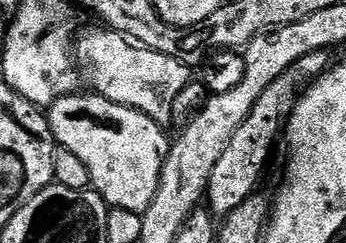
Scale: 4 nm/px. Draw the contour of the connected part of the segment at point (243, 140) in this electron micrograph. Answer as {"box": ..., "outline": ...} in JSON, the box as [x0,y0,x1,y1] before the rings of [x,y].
{"box":[206,51,330,219],"outline":[[[314,51],[298,59],[298,63],[294,63],[285,73],[278,75],[278,79],[274,79],[274,83],[270,83],[266,91],[262,91],[250,115],[246,115],[246,123],[238,127],[238,132],[234,134],[234,139],[230,139],[222,159],[218,159],[218,164],[214,166],[214,175],[210,175],[206,205],[213,217],[217,219],[228,217],[230,211],[236,210],[243,201],[250,199],[252,194],[257,192],[259,185],[256,184],[264,173],[264,164],[267,163],[276,140],[279,137],[281,140],[285,132],[288,116],[292,114],[294,99],[300,96],[305,82],[328,72],[330,68],[328,57],[329,54],[325,51]]]}

